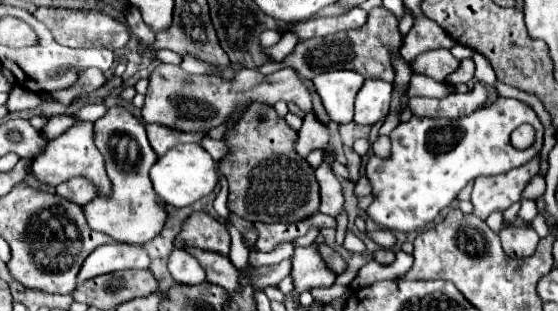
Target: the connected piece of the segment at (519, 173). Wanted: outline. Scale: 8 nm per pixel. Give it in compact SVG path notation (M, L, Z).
M534 157L534 161L522 165L522 169L512 169L510 173L498 175L498 177L478 177L474 181L472 189L472 215L478 219L486 221L490 213L494 211L506 211L510 205L520 203L520 217L524 221L532 221L538 211L536 211L536 201L532 199L522 199L522 191L528 185L528 181L538 173L540 161Z

